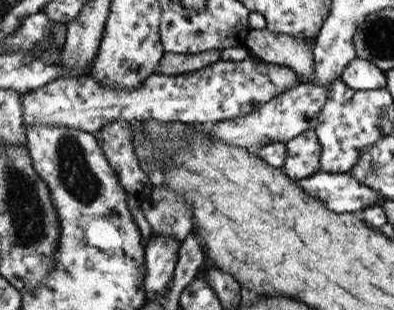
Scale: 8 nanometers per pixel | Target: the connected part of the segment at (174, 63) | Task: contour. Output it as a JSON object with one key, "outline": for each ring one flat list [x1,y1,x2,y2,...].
{"outline":[[203,50,197,54,177,54,165,52,155,73,177,76,199,70,221,59,221,50]]}

